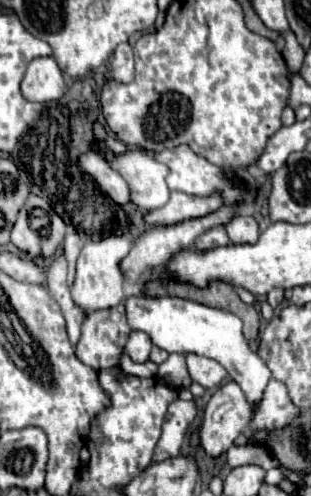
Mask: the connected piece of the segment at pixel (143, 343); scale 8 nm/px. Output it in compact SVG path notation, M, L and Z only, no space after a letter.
M131 332L127 344L125 344L125 354L133 360L133 362L147 362L149 354L151 354L153 342L145 332Z

